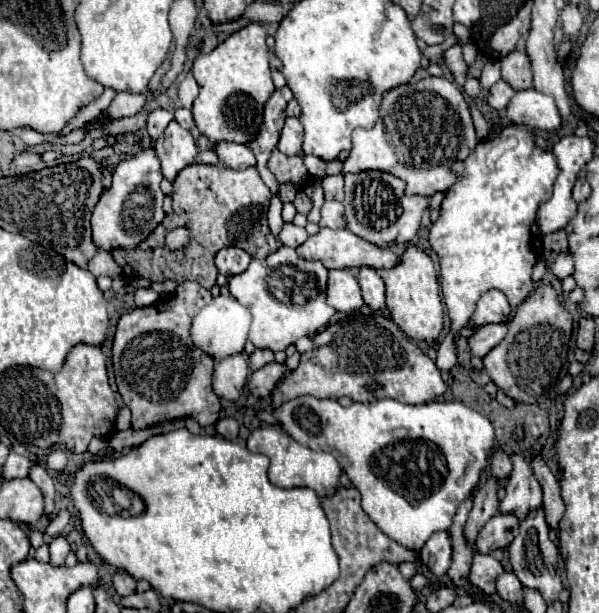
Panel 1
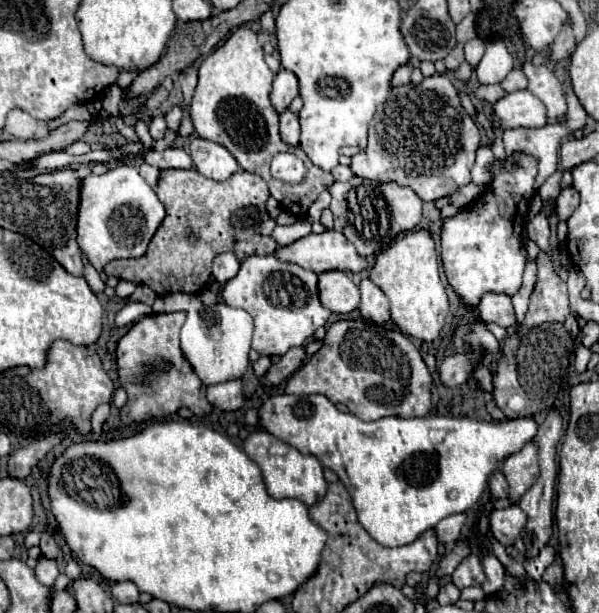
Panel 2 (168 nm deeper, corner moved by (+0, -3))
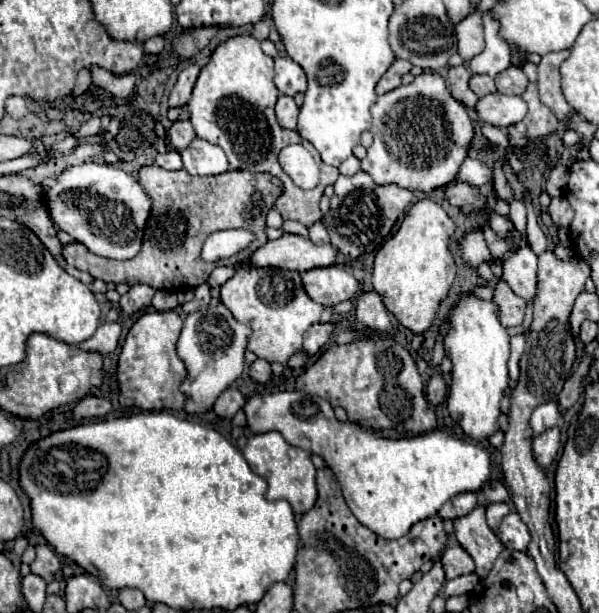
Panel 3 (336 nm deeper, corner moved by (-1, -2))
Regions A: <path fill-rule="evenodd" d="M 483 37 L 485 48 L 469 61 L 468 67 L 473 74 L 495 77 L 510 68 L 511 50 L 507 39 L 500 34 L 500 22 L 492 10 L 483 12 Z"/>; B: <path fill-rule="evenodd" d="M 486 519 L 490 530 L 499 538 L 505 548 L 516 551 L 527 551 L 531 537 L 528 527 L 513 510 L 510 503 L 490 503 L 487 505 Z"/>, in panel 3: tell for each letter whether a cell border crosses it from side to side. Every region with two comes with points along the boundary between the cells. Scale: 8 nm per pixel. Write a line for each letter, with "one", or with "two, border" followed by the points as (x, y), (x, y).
A: one
B: two, border (512, 510), (499, 522), (499, 537)

